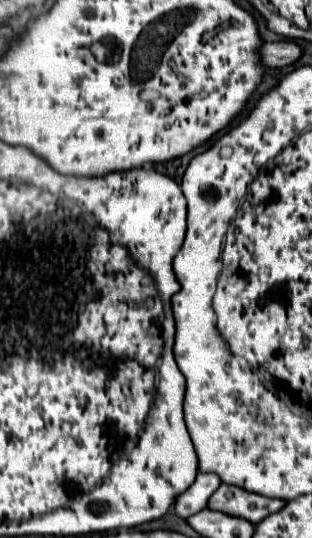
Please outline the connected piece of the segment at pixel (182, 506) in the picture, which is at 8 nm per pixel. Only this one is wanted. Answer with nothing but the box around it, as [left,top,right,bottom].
[174,474,222,518]

